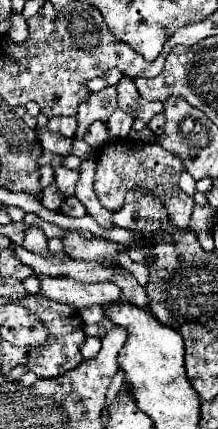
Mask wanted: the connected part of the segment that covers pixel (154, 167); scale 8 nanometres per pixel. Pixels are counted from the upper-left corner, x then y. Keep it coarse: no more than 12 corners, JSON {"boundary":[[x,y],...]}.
{"boundary":[[109,141],[97,153],[95,193],[119,211],[127,191],[155,195],[187,229],[193,199],[183,161],[157,143]]}

